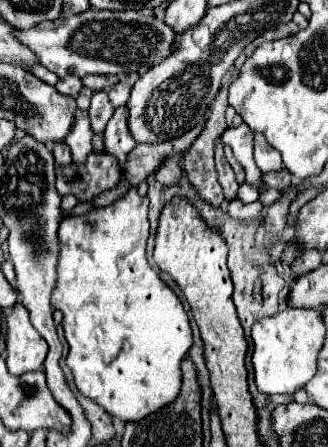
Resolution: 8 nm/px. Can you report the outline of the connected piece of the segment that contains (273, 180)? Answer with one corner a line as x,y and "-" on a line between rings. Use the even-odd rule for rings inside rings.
282,168
278,172
264,174
262,176
262,182
268,184
268,186
290,186
292,184
292,174
286,168

